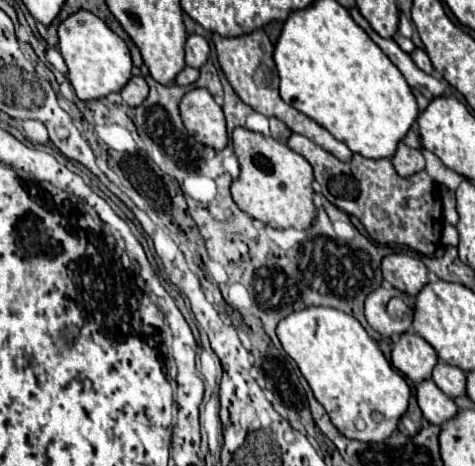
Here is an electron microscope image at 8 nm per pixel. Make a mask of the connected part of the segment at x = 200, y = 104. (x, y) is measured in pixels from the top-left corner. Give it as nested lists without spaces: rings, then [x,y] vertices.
[[[192,89],[180,103],[180,115],[188,133],[202,145],[224,149],[228,145],[228,131],[222,107],[206,89]]]

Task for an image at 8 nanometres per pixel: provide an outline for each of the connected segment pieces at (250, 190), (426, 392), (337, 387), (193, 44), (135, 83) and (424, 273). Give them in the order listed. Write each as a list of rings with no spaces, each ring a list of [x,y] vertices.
[[[244,127],[234,129],[232,145],[242,169],[240,179],[232,183],[232,197],[236,205],[250,217],[274,229],[308,229],[314,221],[312,165],[288,145]]]
[[[432,379],[422,381],[416,387],[416,399],[424,417],[434,425],[444,425],[448,419],[454,419],[458,415],[454,399],[444,395]]]
[[[308,307],[284,317],[278,323],[276,333],[284,351],[296,361],[304,379],[312,387],[314,397],[326,409],[330,421],[344,437],[362,443],[380,443],[388,439],[392,431],[396,431],[400,417],[408,411],[410,385],[404,375],[390,365],[378,343],[366,333],[356,317],[332,307]]]
[[[190,35],[186,41],[186,65],[202,67],[210,55],[210,45],[202,35]]]
[[[132,77],[128,81],[128,85],[122,89],[122,97],[126,103],[142,103],[144,97],[148,95],[148,83],[144,81],[144,77]]]
[[[402,253],[384,257],[382,273],[388,283],[396,289],[416,297],[424,285],[428,285],[428,267],[418,259]]]

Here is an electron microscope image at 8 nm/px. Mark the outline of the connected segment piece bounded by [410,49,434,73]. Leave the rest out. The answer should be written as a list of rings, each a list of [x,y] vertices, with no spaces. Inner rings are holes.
[[[414,49],[414,53],[412,53],[410,57],[412,57],[412,61],[414,61],[424,73],[432,73],[432,71],[434,71],[434,67],[432,67],[430,57],[426,55],[426,51],[422,51],[422,49]]]

